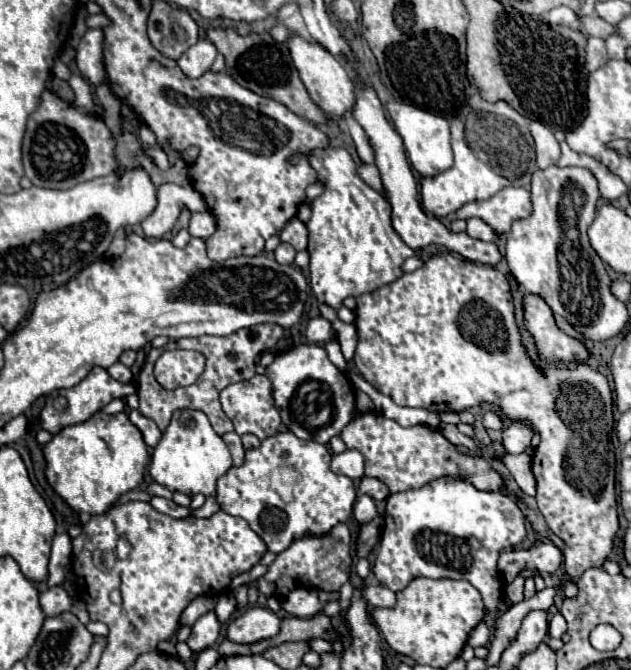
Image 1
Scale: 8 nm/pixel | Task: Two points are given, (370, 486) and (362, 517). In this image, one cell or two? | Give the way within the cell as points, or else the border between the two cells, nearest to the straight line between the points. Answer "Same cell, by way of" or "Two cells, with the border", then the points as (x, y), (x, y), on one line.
Two cells, with the border (359, 493), (369, 495), (369, 497), (372, 497), (374, 500), (378, 502)

